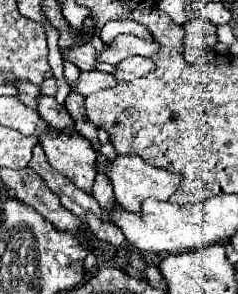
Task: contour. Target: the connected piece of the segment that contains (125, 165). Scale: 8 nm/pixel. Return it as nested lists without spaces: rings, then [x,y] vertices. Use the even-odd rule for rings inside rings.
[[[117,155],[115,159],[109,159],[109,169],[103,171],[103,173],[111,181],[111,187],[113,187],[117,203],[123,209],[133,211],[133,213],[137,213],[141,201],[147,199],[147,197],[159,199],[159,201],[167,201],[175,193],[175,189],[179,187],[179,183],[181,183],[181,175],[171,173],[167,169],[151,167],[139,155]]]

